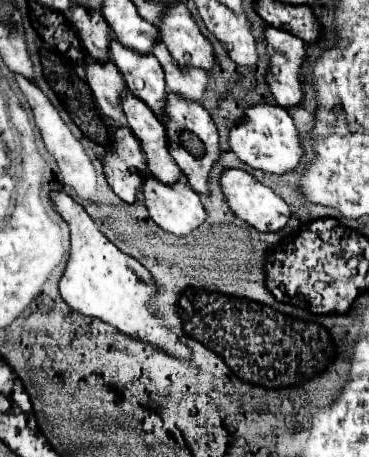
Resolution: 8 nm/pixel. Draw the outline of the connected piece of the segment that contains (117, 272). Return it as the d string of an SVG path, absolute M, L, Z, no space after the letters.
M53 192L51 200L71 228L71 256L59 282L63 300L83 316L105 320L119 332L151 344L153 348L163 350L173 358L193 360L191 348L179 340L179 336L165 324L163 316L157 312L157 306L153 306L159 288L149 270L135 258L121 252L113 242L109 242L109 238L101 234L95 222L89 218L85 208L71 196L67 196L65 192Z

